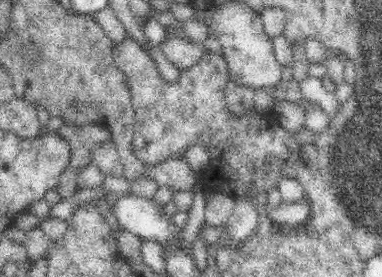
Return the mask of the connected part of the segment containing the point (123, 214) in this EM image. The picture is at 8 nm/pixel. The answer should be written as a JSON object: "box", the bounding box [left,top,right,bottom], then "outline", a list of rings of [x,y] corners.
{"box":[112,191,180,247],"outline":[[[130,191],[117,195],[112,213],[120,228],[127,229],[141,239],[153,239],[161,247],[176,238],[180,230],[170,226],[170,217],[162,214],[161,207],[155,205],[154,199],[141,197]]]}

